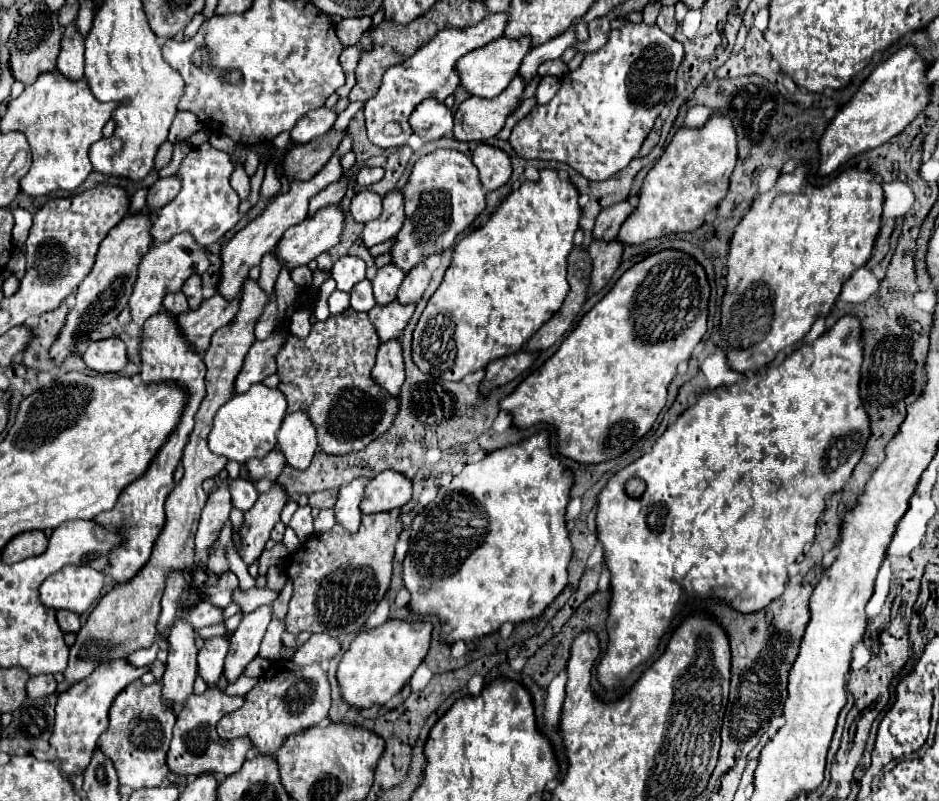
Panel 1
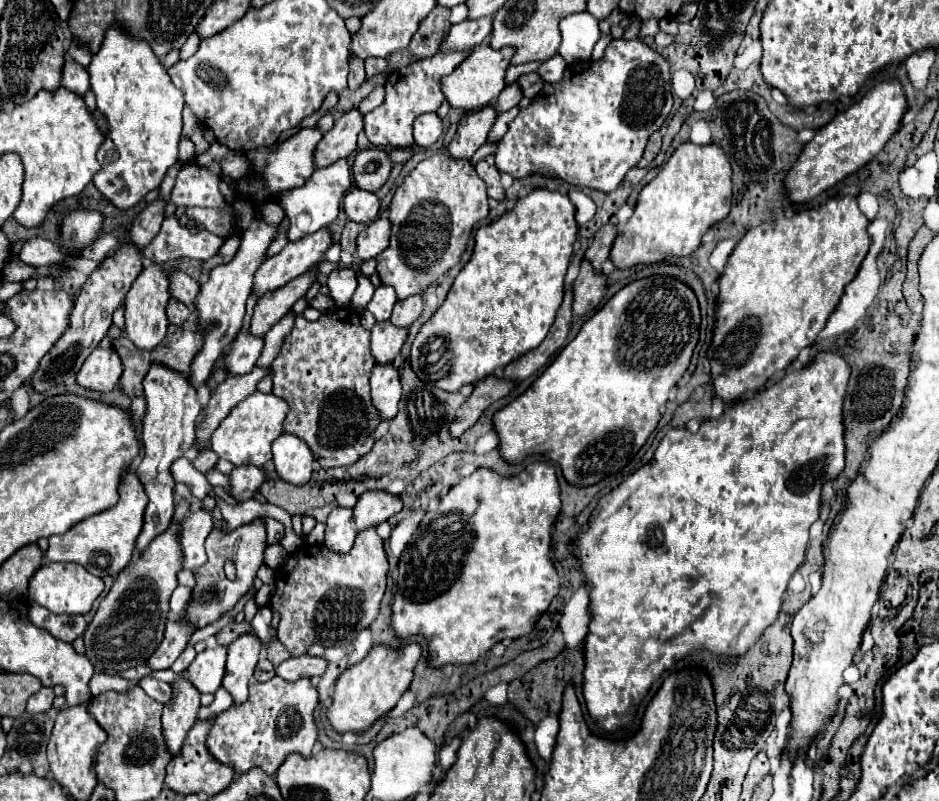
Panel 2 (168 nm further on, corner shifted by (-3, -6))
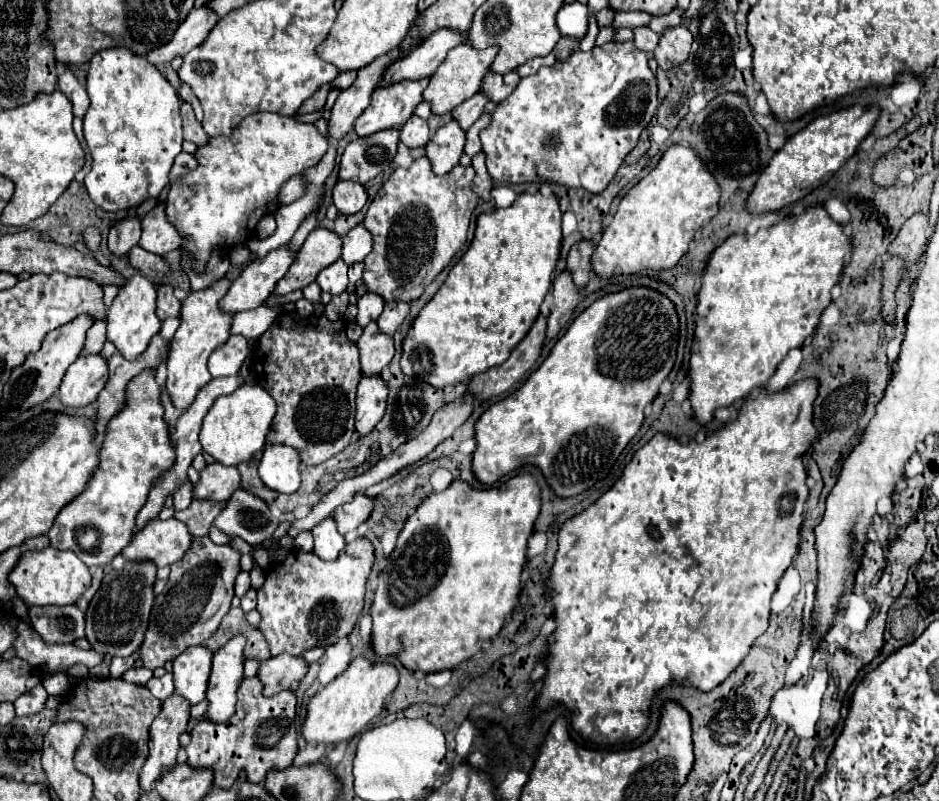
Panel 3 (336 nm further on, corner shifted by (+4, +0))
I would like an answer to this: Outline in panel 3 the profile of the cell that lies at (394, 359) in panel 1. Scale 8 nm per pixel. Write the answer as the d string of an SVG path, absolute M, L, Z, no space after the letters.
M363 377L357 387L357 417L355 429L359 437L369 435L385 413L387 385L381 377Z

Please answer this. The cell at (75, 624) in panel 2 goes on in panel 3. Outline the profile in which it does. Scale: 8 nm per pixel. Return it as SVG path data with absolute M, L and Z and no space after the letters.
M77 605L29 607L33 629L49 645L67 645L85 637L85 613Z

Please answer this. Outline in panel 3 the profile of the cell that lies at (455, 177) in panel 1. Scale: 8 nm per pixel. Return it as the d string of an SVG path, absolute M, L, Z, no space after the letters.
M419 157L409 167L397 167L393 175L381 185L375 199L371 201L363 225L373 237L373 251L365 257L363 283L367 291L381 295L385 301L415 301L423 295L425 287L449 265L451 257L467 241L467 229L473 209L479 197L471 189L473 169L457 165L447 175L435 175L429 159Z

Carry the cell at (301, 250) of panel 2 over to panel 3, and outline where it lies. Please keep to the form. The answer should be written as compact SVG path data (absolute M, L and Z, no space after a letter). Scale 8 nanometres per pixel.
M275 249L263 259L251 261L243 273L231 283L227 295L219 301L219 309L225 313L239 313L261 307L273 293L277 281L287 273L295 253L287 249Z

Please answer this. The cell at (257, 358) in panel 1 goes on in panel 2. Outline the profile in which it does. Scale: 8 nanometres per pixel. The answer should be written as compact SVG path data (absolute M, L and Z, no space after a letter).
M256 365L254 371L250 371L246 375L230 375L224 383L220 383L214 389L214 393L206 405L206 417L204 417L202 425L198 427L194 449L208 447L210 435L220 425L220 421L232 411L232 407L236 407L240 401L250 397L256 391L258 381L264 379L266 375L272 375L272 369L270 367L262 369Z

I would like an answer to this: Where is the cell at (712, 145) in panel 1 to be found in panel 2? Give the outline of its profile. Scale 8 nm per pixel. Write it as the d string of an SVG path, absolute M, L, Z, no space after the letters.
M686 141L672 153L672 157L664 163L662 171L640 191L634 213L626 225L626 231L618 233L614 241L610 259L618 269L626 269L638 263L658 263L668 255L688 257L698 249L702 235L714 223L722 221L728 215L730 201L732 201L732 167L726 153L716 143L696 145Z

